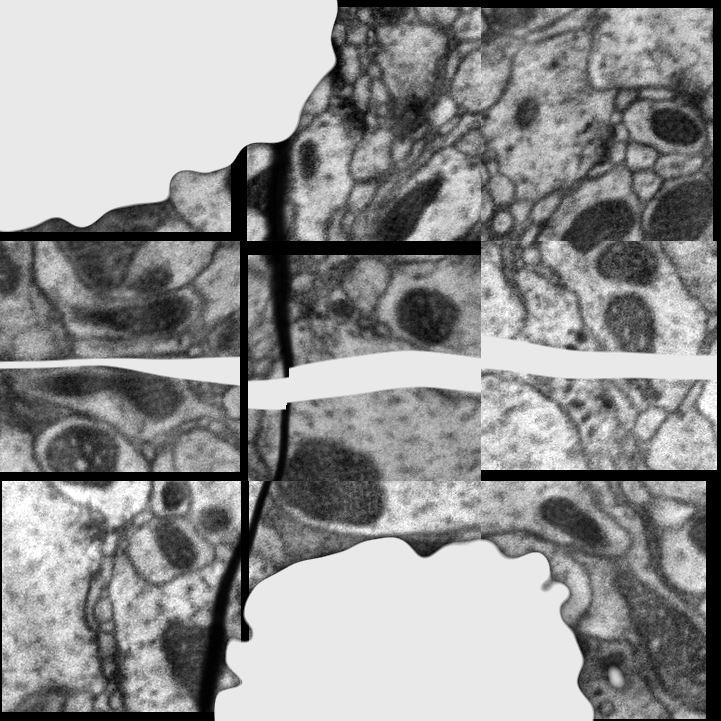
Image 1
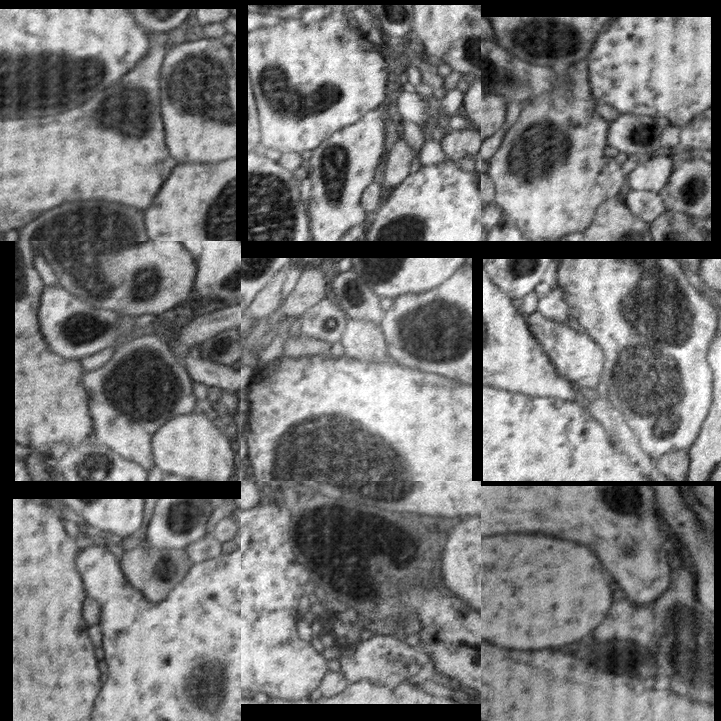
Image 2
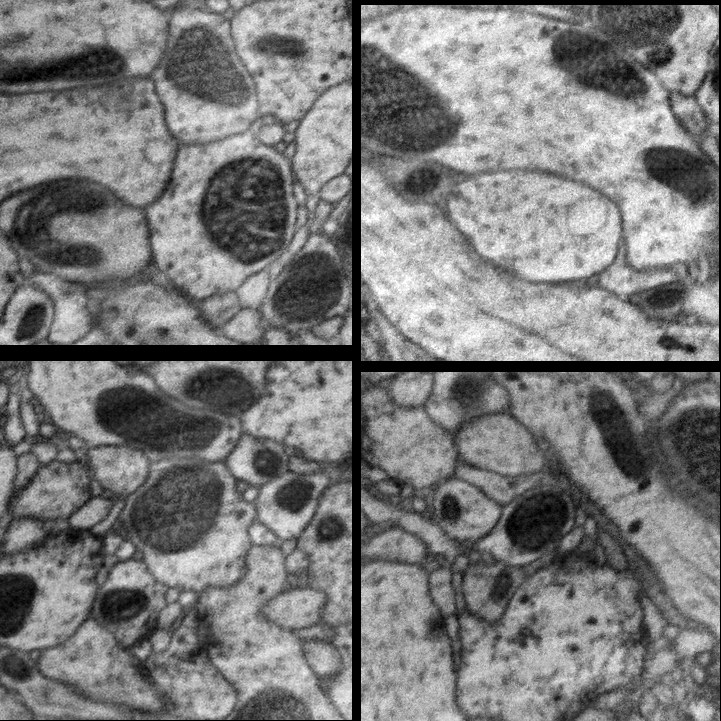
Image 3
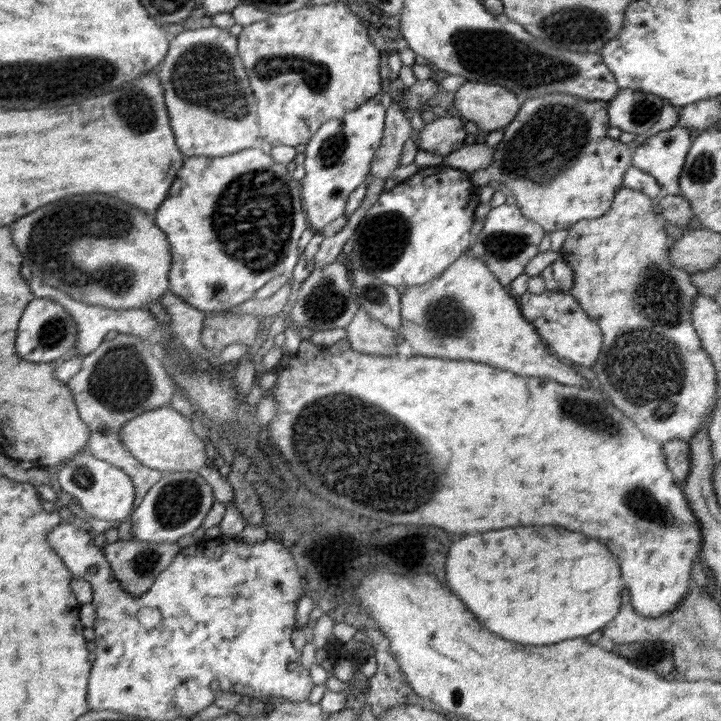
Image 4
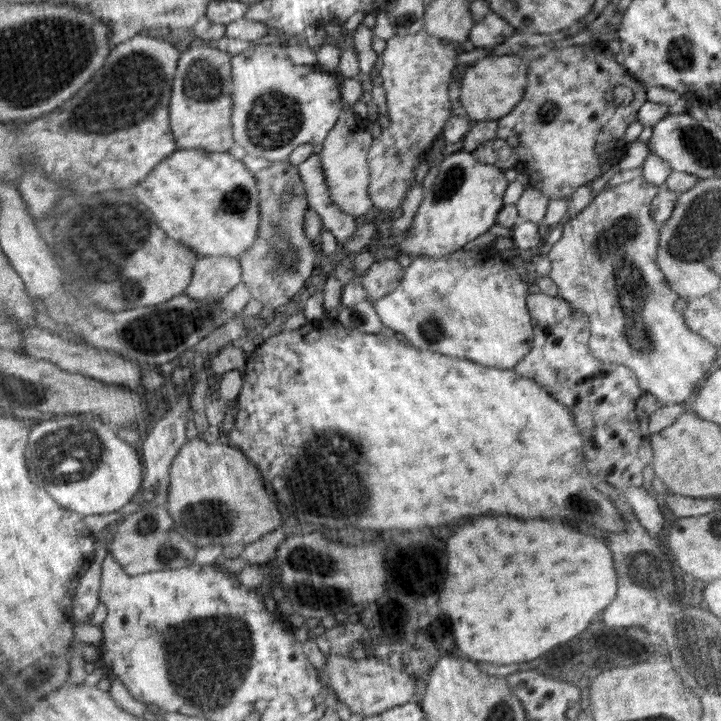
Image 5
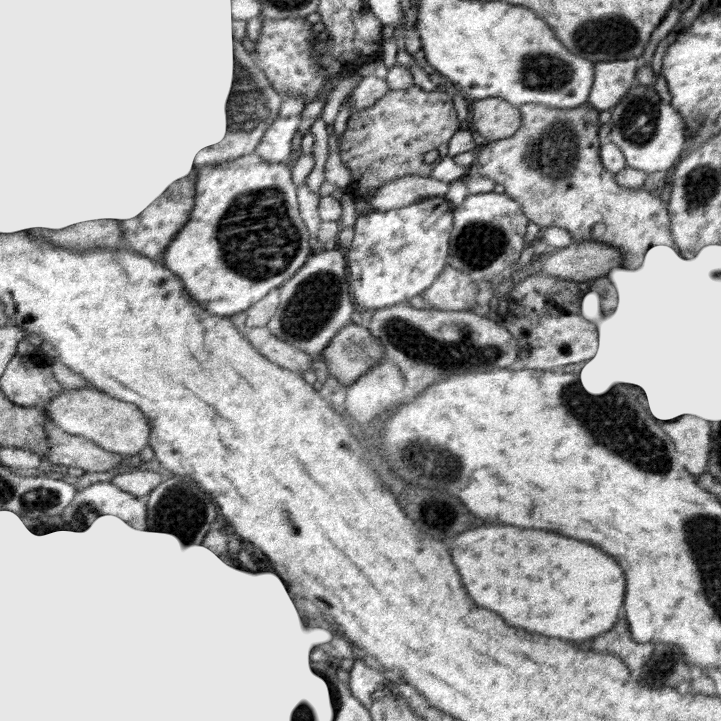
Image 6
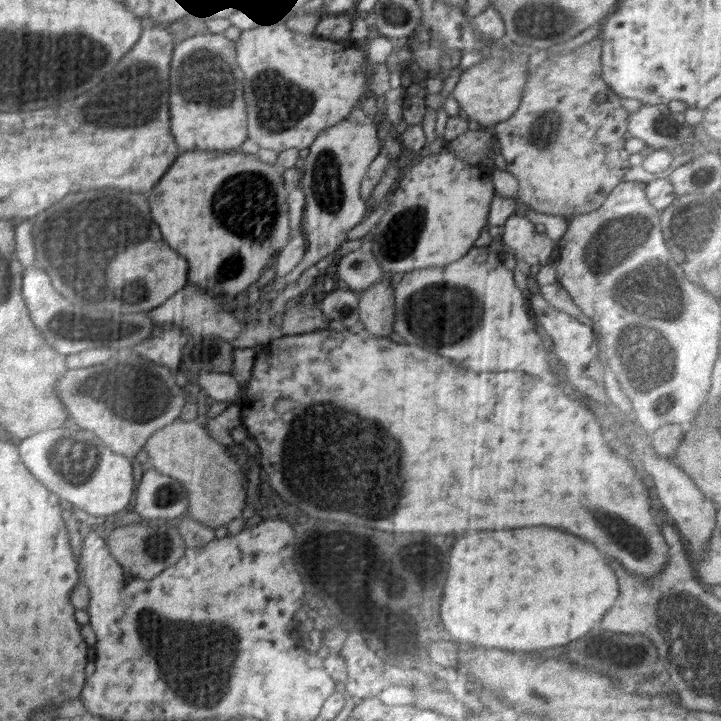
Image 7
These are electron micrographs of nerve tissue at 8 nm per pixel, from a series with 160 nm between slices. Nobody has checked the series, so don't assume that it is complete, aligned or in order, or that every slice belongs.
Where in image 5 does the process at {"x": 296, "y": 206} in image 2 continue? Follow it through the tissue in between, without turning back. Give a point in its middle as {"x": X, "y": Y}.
{"x": 208, "y": 199}

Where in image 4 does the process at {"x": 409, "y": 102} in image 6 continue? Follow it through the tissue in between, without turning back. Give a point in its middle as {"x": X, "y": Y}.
{"x": 447, "y": 134}

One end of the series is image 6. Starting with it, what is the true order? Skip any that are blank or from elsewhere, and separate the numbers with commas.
6, 3, 4, 2, 7, 1, 5

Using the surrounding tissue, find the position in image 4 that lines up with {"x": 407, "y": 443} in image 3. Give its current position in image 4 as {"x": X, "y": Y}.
{"x": 48, "y": 432}

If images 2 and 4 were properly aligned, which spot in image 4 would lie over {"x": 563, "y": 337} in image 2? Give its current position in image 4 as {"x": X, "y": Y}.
{"x": 561, "y": 319}

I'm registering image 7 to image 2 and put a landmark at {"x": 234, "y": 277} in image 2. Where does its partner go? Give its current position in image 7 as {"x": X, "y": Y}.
{"x": 219, "y": 276}

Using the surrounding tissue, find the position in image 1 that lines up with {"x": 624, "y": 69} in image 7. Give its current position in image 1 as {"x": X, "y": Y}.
{"x": 606, "y": 57}

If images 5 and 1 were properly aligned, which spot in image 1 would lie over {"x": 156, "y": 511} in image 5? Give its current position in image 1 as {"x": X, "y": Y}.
{"x": 172, "y": 514}

